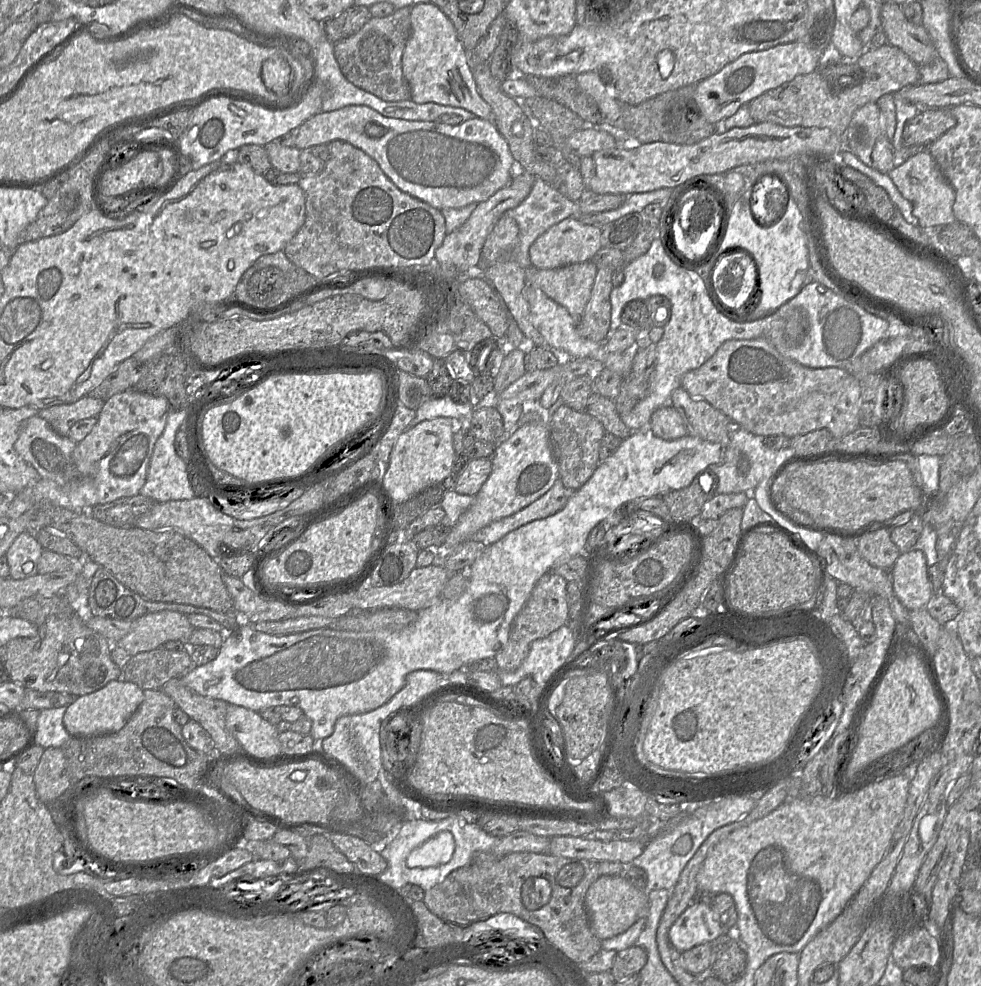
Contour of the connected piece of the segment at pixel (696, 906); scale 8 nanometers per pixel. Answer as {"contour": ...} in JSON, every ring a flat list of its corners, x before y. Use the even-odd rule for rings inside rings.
{"contour":[[694,900,669,929,671,944,679,952,713,942,726,933,708,902]]}

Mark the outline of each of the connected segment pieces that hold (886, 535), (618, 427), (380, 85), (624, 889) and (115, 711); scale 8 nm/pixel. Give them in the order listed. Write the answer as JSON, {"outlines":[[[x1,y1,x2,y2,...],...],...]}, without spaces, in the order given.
{"outlines":[[[877,530,857,540,858,552,870,565,890,570,901,552,891,540,891,531]],[[592,392,589,396,585,412,596,418,607,432,617,438,625,439,631,432,634,432,622,421,615,402,596,392]],[[403,7,386,17,371,17,357,33,334,44,334,55,345,78,387,102,411,99,402,72,402,55,411,33,411,10,412,7]],[[601,876,595,880,587,890,585,909,597,938,602,941,619,935,643,918,648,907,648,892,638,889,621,876]],[[122,678,112,680,101,689,79,696,66,707,63,724,71,737,94,737,115,734,128,722,144,700,144,692,136,684]]]}

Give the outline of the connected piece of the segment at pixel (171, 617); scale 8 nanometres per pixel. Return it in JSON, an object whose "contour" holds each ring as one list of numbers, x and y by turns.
{"contour":[[158,611,133,620,129,633,113,645,120,646,133,656,157,649,167,641,185,642,194,629,186,614]]}

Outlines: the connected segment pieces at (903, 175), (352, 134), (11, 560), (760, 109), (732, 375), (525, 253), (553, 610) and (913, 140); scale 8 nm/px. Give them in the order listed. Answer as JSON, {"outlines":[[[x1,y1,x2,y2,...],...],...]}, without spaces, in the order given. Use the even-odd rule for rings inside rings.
{"outlines":[[[928,149,914,154,903,164,891,170,888,175,902,196,911,202,913,215,918,219,920,228,935,228,956,221,953,213,955,191]],[[349,105,331,112,319,112,305,121,297,129,295,147,303,150,315,145,327,145,335,140,348,142,364,151,401,191,438,210,463,208,471,203,483,202,505,187,514,176,515,159,507,141,491,119,475,117,458,125,448,125,438,121,388,118,368,106],[368,124,381,126,382,136,369,135,366,130]],[[22,532,5,554,10,577,19,580,38,574,38,561,43,550,33,532]],[[888,43,876,49,865,49,856,63,862,71,862,78,856,84,835,91,819,71,798,75,750,101,752,118,756,123,772,122,786,127,829,128,841,136,858,108,876,102,884,94,914,85,919,79,919,66,901,49]],[[764,338,724,342,703,365,682,377,681,387,755,435,792,438,824,428,841,438,860,426,859,379,843,368,804,366,784,357]],[[537,177,529,195,515,208,508,210,504,215,512,217,519,227,519,243,513,250,513,260,523,269,532,266,529,248,533,242,553,225,566,218,579,214,579,203,563,195,555,185,550,185]],[[555,572,545,573,536,582,529,599,511,624,507,643,494,657,500,671,517,670,528,656,530,645,534,640,548,636,566,623,568,618,567,584,568,582]],[[949,108,922,109,905,123,902,140,907,147,929,146,956,125,956,118]]]}

